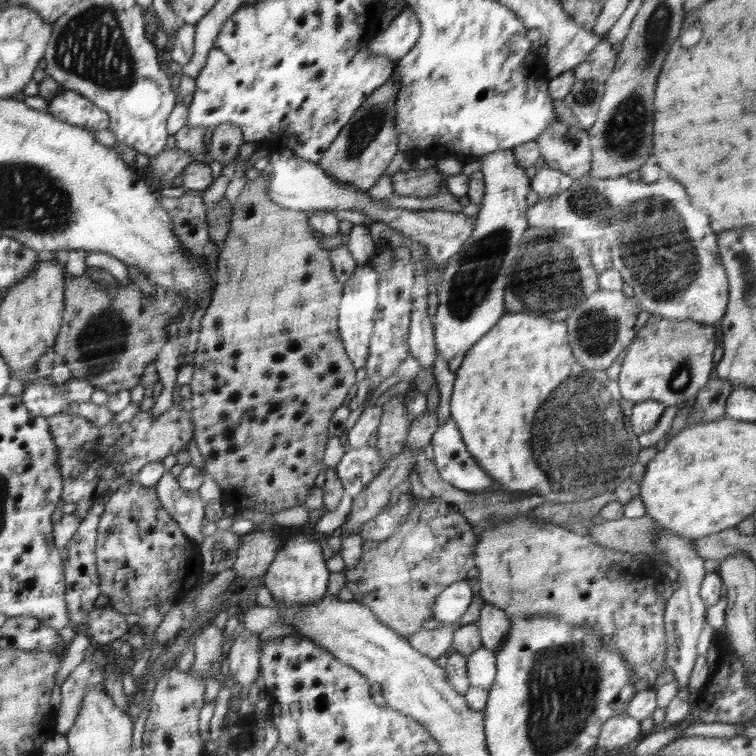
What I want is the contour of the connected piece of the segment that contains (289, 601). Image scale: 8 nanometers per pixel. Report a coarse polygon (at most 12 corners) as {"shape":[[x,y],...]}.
{"shape":[[312,534],[282,542],[266,574],[278,604],[326,596],[330,571]]}

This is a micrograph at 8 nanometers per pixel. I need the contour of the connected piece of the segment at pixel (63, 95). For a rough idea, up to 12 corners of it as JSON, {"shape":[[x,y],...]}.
{"shape":[[62,89],[48,114],[90,131],[110,124],[108,113],[84,95]]}

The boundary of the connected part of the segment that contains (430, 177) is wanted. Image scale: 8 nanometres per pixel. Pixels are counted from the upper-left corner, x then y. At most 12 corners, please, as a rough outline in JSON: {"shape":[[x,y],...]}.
{"shape":[[436,167],[399,171],[394,193],[426,198],[438,194],[445,177]]}

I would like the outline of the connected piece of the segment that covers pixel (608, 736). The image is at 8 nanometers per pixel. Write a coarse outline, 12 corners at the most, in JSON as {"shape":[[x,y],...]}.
{"shape":[[626,712],[610,718],[597,746],[623,747],[642,736],[639,723]]}

